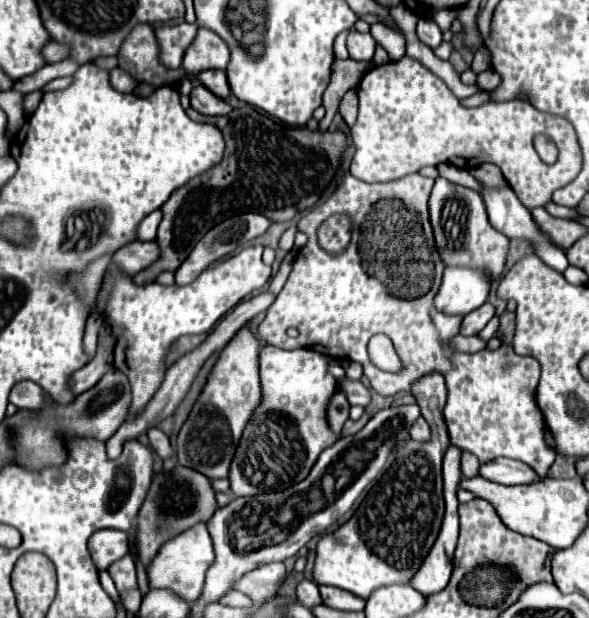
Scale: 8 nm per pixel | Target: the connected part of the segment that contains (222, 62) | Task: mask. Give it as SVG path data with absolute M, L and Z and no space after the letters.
M199 28L199 34L195 36L195 42L187 50L183 58L183 68L191 74L197 74L201 70L211 68L227 68L231 58L229 46L211 30Z

